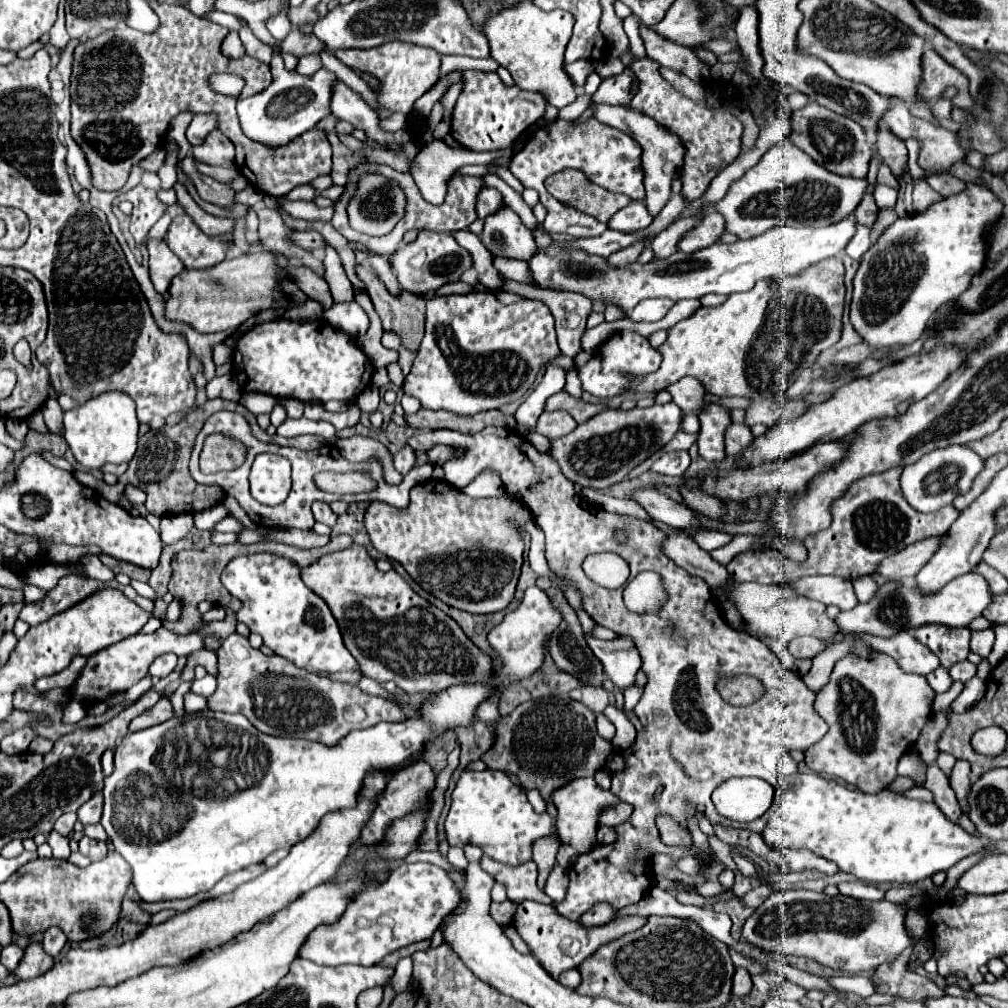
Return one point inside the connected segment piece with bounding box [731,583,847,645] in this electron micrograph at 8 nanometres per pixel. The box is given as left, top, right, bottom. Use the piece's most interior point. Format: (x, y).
(768, 609)

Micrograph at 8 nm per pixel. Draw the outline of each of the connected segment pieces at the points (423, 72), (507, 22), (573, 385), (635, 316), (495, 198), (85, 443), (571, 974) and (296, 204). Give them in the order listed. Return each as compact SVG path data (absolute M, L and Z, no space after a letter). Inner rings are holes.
M391 41L385 43L381 47L375 49L335 49L333 55L347 67L361 71L361 73L369 73L371 77L379 77L379 87L373 89L375 97L377 97L377 105L379 109L387 109L393 113L405 113L407 115L407 127L411 133L421 133L425 131L423 119L415 113L413 105L415 101L429 91L437 77L439 77L439 65L441 65L441 55L431 49L431 47L419 47L413 43L403 43L403 41ZM419 61L427 61L427 63L419 63Z
M519 1L517 5L491 15L483 25L483 31L489 39L491 59L495 59L511 73L517 87L543 93L547 101L557 109L563 109L577 97L571 79L563 71L563 53L569 43L571 29L573 17L569 13L563 9L547 13L535 7L531 1Z
M573 365L571 371L567 373L567 385L565 385L565 391L571 393L573 397L581 397L581 379L577 377L577 367Z
M645 299L639 301L639 305L631 311L633 321L659 321L667 315L667 311L673 307L673 301L669 299Z
M491 187L481 189L479 199L477 199L477 213L481 219L493 215L493 211L497 211L501 207L503 207L503 195L497 189L491 189Z
M101 393L85 405L65 411L63 427L67 445L71 447L75 459L87 469L99 469L105 463L129 463L137 449L139 421L135 417L135 401L127 393Z
M567 969L565 973L559 975L559 981L565 985L565 987L577 987L581 983L581 975L577 969Z
M293 201L293 203L285 203L283 207L289 215L293 213L293 217L299 217L305 221L331 221L331 215L333 215L331 211L333 207L321 209L313 201Z

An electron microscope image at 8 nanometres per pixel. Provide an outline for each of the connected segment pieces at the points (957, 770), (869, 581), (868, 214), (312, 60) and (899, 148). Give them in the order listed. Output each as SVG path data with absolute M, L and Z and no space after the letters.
M957 761L951 773L951 787L957 795L957 801L961 805L963 813L969 813L969 803L967 803L967 793L971 787L971 769L969 769L969 761Z
M861 577L857 581L853 581L853 587L855 587L855 595L861 603L867 603L873 595L875 595L875 589L877 589L877 583L873 581L873 577Z
M867 192L854 211L854 214L860 224L872 227L877 219L878 211L879 209L875 203L873 193Z
M303 55L303 57L299 57L299 63L297 63L297 69L295 71L297 73L303 73L303 75L313 75L321 67L323 67L323 63L321 63L319 55Z
M881 127L879 135L877 135L877 149L879 155L883 157L883 163L889 165L889 169L893 171L893 175L897 179L901 179L907 171L907 147L903 141L899 141L897 137L893 137L885 127Z

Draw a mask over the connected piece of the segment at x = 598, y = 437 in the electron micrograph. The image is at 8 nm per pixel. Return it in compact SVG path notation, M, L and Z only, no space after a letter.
M665 403L665 405L653 405L647 409L631 409L631 411L623 411L623 409L607 409L603 413L599 413L597 417L591 417L589 421L577 425L575 431L571 431L565 437L559 439L551 439L551 457L559 463L563 475L573 481L577 487L591 487L597 491L605 491L611 485L623 481L625 475L629 475L629 471L633 467L637 467L639 463L643 463L647 457L651 457L655 451L659 451L665 443L669 443L673 439L673 435L681 429L681 411L677 405Z

